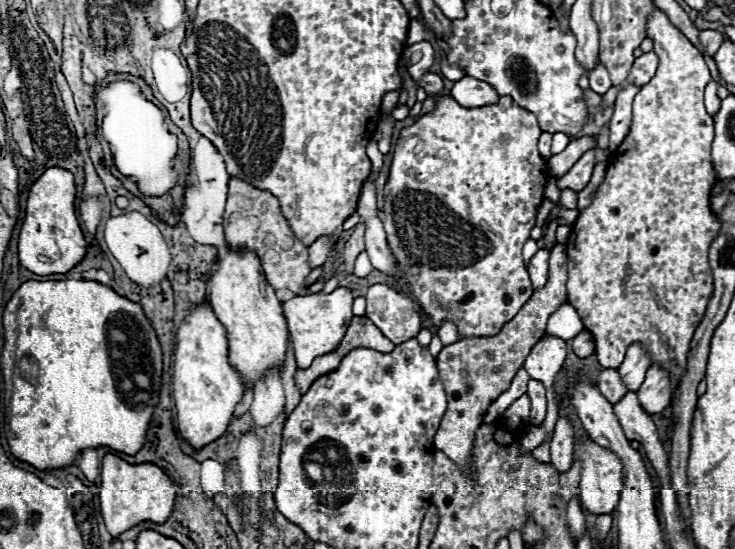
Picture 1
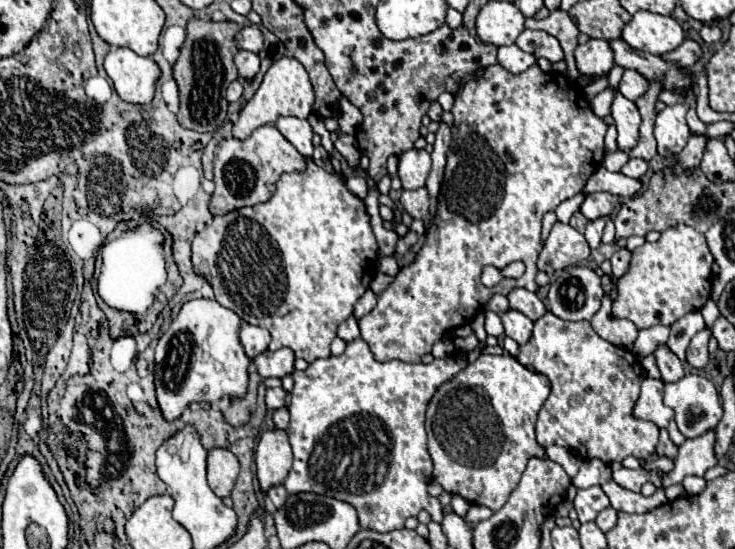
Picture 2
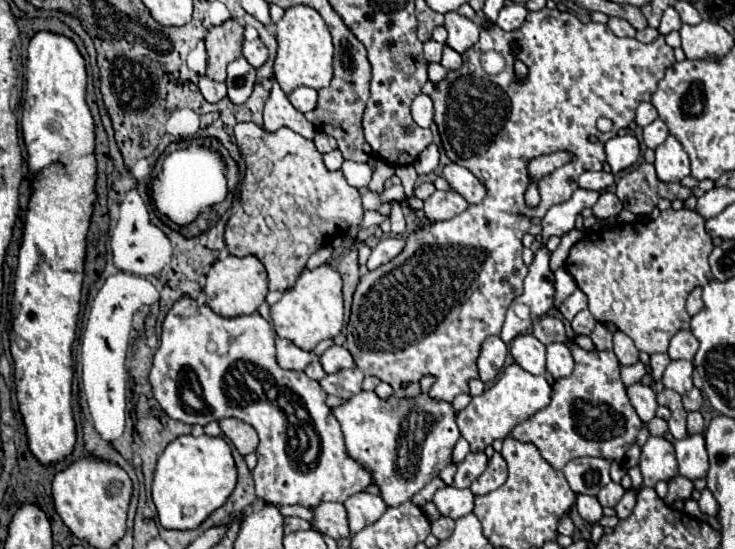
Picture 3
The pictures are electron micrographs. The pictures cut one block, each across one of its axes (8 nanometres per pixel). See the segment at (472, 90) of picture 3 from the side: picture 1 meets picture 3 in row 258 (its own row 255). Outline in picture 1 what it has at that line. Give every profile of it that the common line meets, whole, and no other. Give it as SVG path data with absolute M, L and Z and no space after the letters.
M446 94L446 96L438 98L432 112L420 116L412 126L402 128L400 138L398 138L396 148L394 148L394 158L392 158L392 164L390 164L390 176L388 176L388 182L384 186L384 210L382 210L384 212L386 240L388 240L390 252L394 254L394 258L398 258L398 270L400 270L400 274L392 274L390 278L392 278L394 286L410 292L414 302L418 302L422 312L430 318L432 326L440 328L440 324L444 320L448 320L448 322L456 324L460 338L496 336L500 332L502 324L506 324L510 318L514 318L514 314L518 314L518 310L532 296L532 282L530 282L528 270L524 266L522 246L530 238L530 230L536 224L538 206L544 200L544 186L546 186L546 178L548 178L546 160L540 156L540 152L536 148L540 134L542 134L542 130L538 128L536 116L528 110L522 110L518 104L514 104L510 96L502 96L498 100L498 104L492 104L492 106L466 108L466 106L460 106L454 100L452 94Z

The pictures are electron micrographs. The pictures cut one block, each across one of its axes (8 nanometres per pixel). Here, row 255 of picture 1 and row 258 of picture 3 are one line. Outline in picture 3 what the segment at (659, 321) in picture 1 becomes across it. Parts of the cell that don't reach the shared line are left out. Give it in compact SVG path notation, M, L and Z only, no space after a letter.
M664 210L656 220L632 224L618 224L598 232L586 232L568 254L566 270L576 280L578 288L588 296L588 310L602 324L614 324L620 332L630 336L640 352L666 352L670 338L684 328L690 328L690 314L686 312L686 298L696 286L706 286L712 280L708 256L712 252L712 238L704 228L704 218L696 210Z

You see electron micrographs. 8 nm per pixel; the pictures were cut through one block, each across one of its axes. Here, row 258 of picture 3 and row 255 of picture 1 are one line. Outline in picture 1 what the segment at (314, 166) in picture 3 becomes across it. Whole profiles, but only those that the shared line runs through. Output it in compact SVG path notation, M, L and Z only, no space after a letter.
M230 178L228 200L224 212L224 234L230 248L246 248L254 250L260 256L266 280L272 288L288 288L296 296L304 294L304 280L310 274L308 268L308 248L302 246L300 240L294 238L286 218L280 212L280 204L276 196L266 190L258 190L244 180Z

